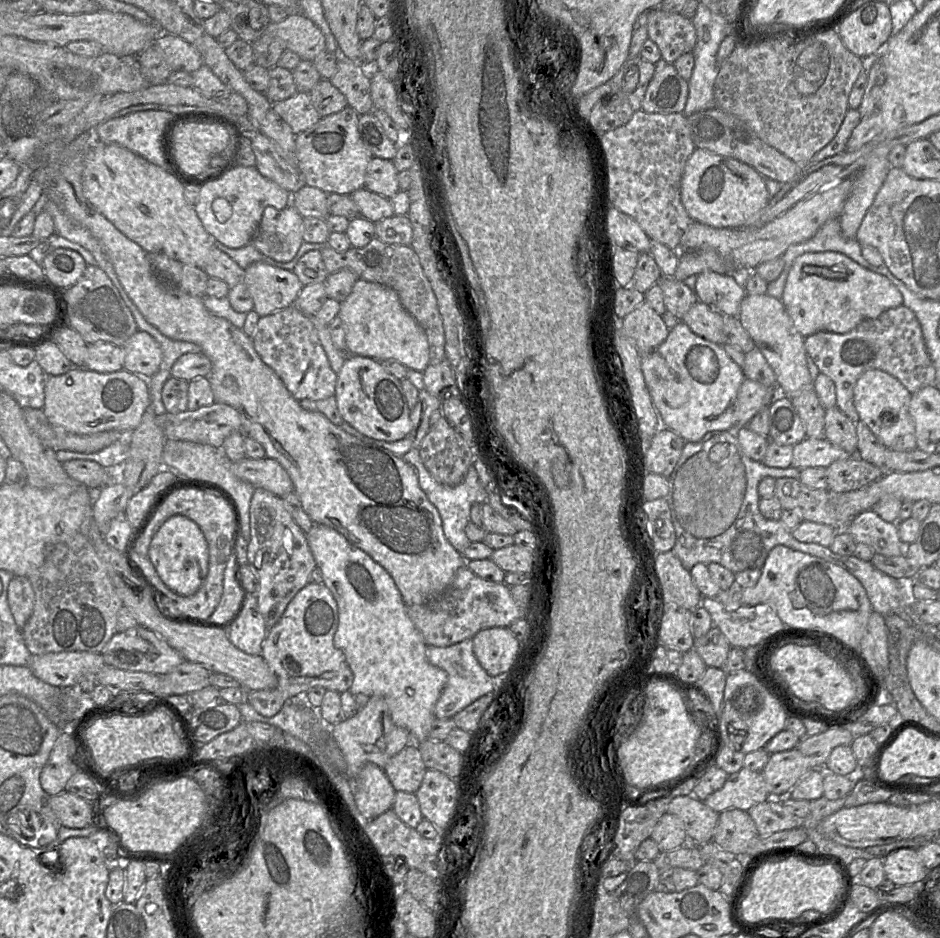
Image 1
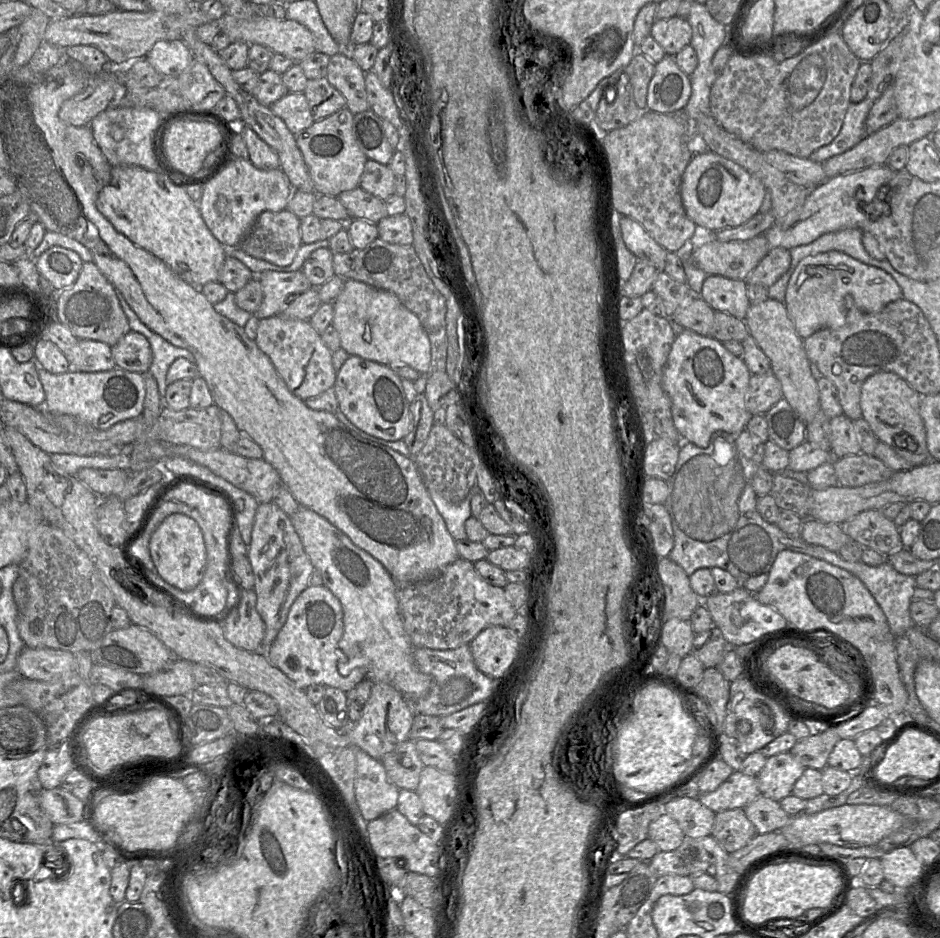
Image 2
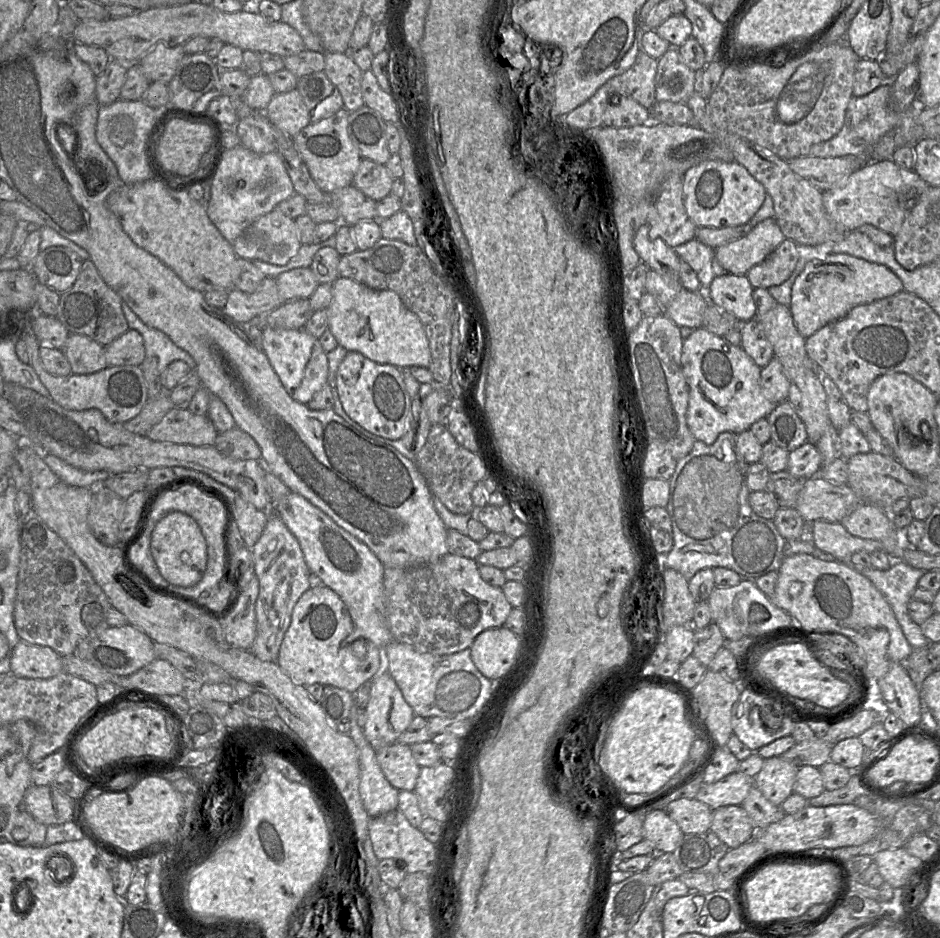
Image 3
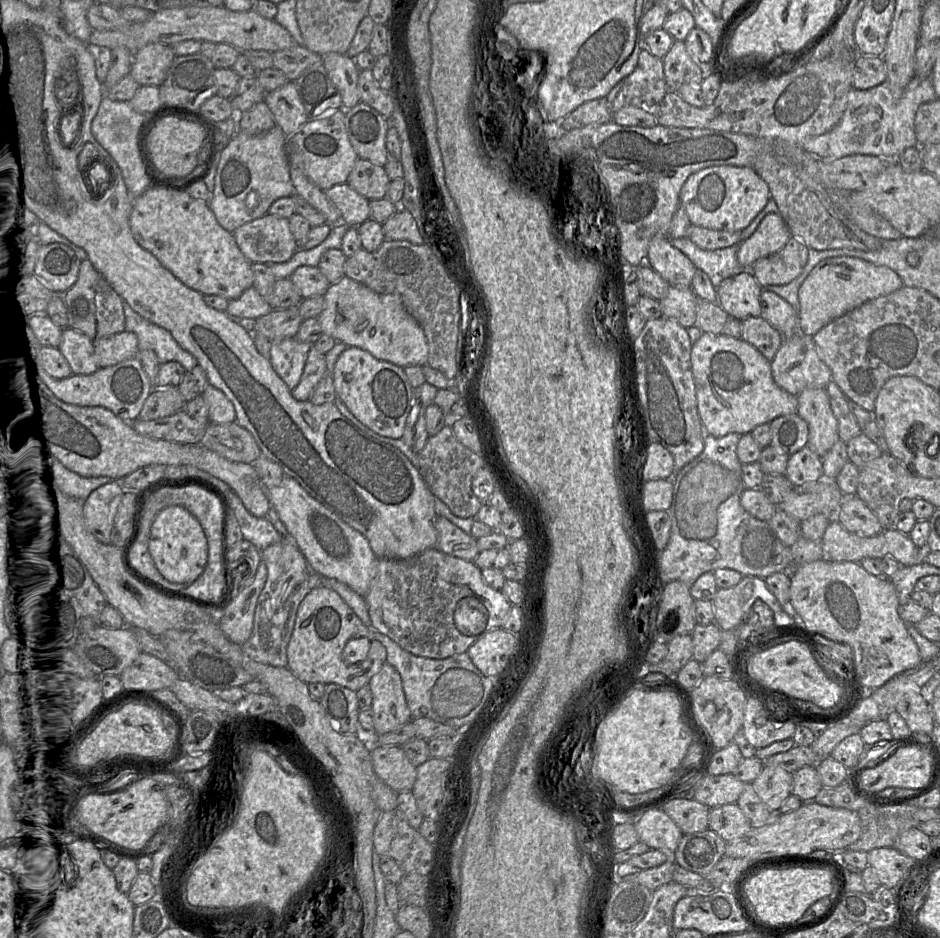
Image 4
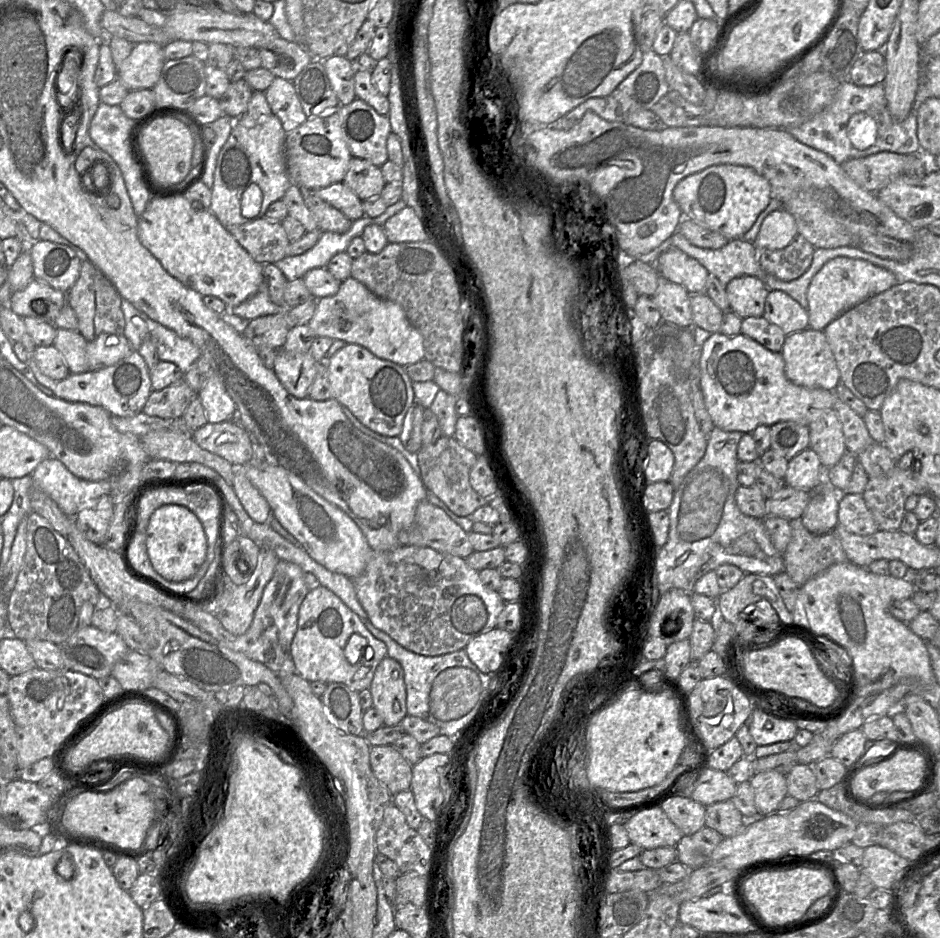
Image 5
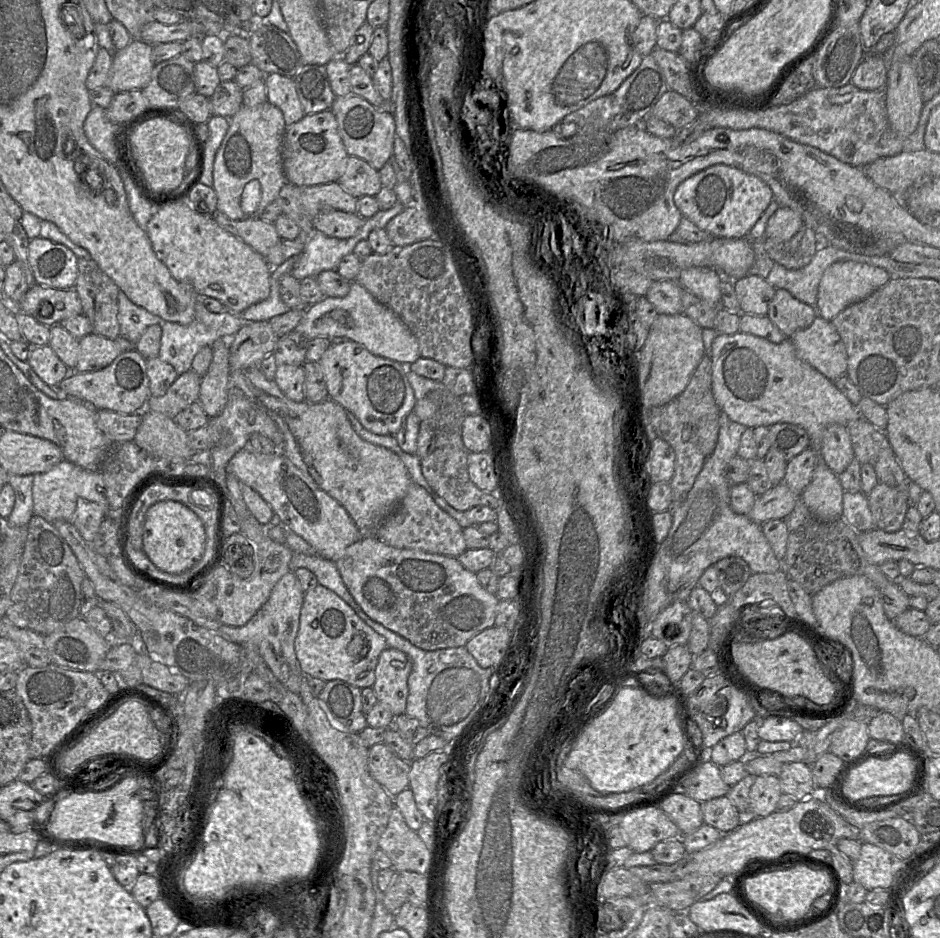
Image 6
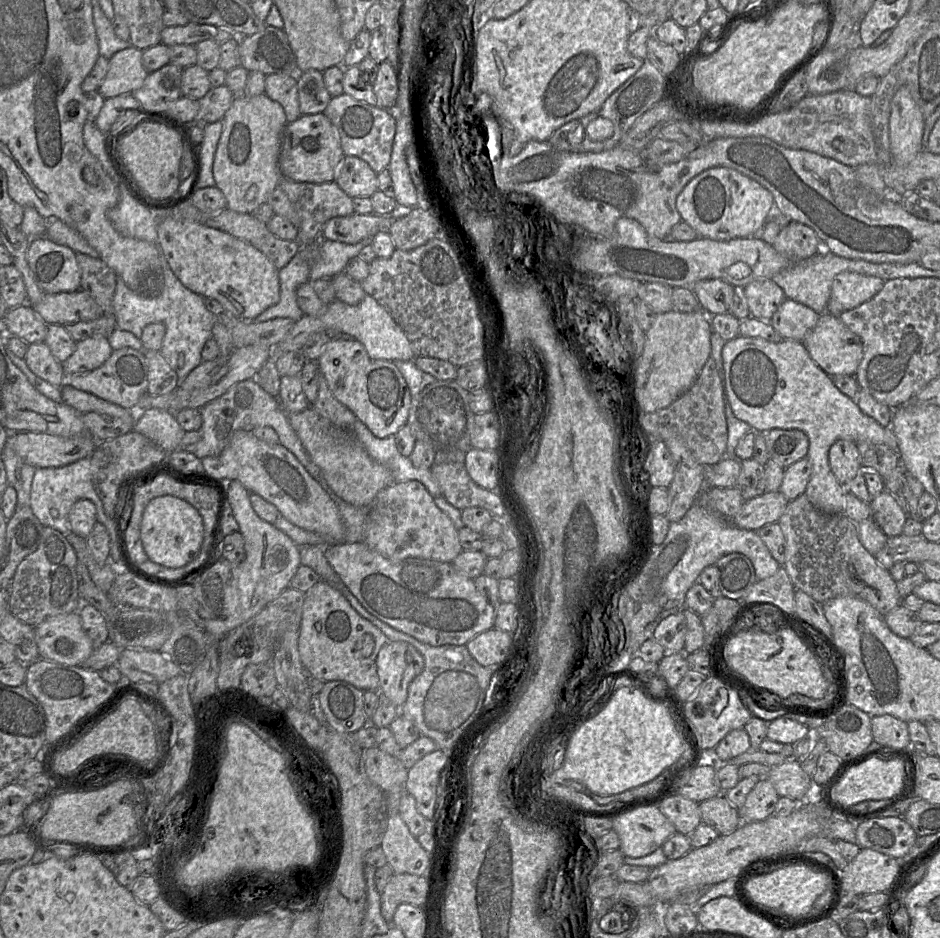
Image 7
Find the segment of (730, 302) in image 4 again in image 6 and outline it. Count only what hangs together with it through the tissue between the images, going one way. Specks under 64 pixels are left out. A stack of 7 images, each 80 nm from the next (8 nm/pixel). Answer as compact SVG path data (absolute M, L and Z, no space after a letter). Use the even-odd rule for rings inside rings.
M753 274L734 281L733 286L742 314L767 316L769 304L776 292L774 286Z

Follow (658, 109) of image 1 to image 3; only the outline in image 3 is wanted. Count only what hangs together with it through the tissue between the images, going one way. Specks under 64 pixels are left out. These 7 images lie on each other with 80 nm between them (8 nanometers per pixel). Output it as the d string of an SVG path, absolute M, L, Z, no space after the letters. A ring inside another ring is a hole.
M678 47L669 49L658 59L655 76L656 101L685 102L694 93L695 71L687 67Z

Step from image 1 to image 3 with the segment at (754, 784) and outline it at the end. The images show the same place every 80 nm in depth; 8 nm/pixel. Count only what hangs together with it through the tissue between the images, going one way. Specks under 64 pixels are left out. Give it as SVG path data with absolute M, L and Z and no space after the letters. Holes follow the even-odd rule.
M735 771L717 782L703 782L696 799L712 810L722 806L741 805L752 787L753 777Z

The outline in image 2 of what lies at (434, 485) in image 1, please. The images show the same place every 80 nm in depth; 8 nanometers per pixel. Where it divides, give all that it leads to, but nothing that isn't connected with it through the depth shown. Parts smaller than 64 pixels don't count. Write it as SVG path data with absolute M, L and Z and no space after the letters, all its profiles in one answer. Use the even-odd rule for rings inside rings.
M477 479L476 484L471 488L467 497L459 504L448 502L434 488L427 488L427 490L452 538L455 541L467 539L465 522L472 517L471 498L475 492L480 492L477 486Z

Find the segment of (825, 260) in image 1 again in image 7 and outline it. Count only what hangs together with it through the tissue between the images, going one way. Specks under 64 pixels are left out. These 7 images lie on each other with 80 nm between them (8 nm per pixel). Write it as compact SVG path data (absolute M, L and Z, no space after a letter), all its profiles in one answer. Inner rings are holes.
M841 272L835 276L827 305L827 313L839 316L874 297L884 286L881 278L855 272Z

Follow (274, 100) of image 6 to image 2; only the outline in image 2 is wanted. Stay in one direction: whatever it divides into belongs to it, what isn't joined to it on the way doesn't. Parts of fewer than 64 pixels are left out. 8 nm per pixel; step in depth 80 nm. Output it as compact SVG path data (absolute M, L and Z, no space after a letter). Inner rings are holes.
M289 92L270 106L289 130L297 135L309 128L314 122L313 112L303 92Z

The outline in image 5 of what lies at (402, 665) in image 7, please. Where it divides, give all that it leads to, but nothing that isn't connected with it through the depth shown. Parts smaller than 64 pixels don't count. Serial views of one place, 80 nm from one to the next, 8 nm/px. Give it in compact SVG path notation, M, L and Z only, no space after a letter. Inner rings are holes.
M388 656L383 658L369 689L373 707L383 719L384 726L398 725L407 715L406 687L401 665Z

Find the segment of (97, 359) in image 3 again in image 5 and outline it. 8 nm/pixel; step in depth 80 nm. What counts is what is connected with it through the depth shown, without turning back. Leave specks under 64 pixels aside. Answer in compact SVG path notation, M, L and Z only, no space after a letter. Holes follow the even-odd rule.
M57 328L53 346L61 353L71 374L89 371L86 359L87 341L78 331Z

